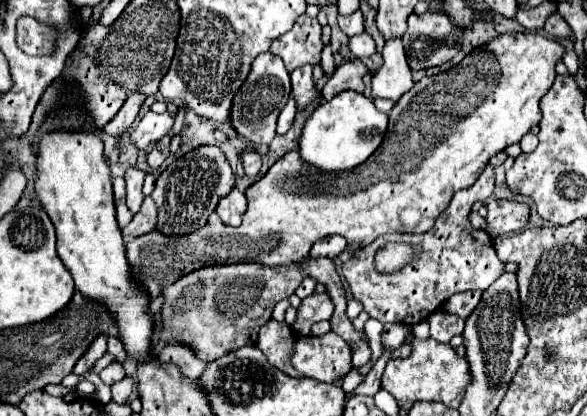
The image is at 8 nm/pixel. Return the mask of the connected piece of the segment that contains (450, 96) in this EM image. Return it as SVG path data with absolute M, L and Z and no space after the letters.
M504 32L504 34L498 34L494 36L488 44L484 46L478 46L474 48L460 64L456 64L454 68L446 70L446 72L440 72L436 76L430 76L430 78L422 78L420 82L414 84L412 92L406 92L398 102L396 106L390 110L390 122L388 122L388 132L382 140L382 144L378 146L378 150L360 166L348 170L348 172L316 172L316 168L308 168L302 160L300 160L300 154L296 150L288 152L286 156L282 156L268 172L264 178L260 178L256 184L252 184L248 190L246 190L246 198L248 198L248 210L246 214L242 216L242 224L238 228L232 228L232 226L226 226L222 224L222 220L218 218L218 214L214 212L210 218L208 218L208 224L200 230L200 232L194 232L192 236L180 236L180 238L170 238L170 236L160 236L160 232L152 230L148 236L140 236L140 238L134 238L126 244L126 256L128 256L128 262L132 264L132 272L136 276L136 280L140 280L144 284L144 288L150 292L150 298L156 298L160 288L176 282L180 276L192 272L192 270L198 270L202 266L208 266L208 264L236 264L236 262L258 262L258 264L266 264L266 266L282 266L282 264L298 264L300 260L304 260L312 248L312 244L316 240L322 240L326 236L334 236L334 234L340 234L348 240L350 246L356 246L356 248L362 248L362 246L368 246L372 240L376 240L376 236L380 234L386 234L386 232L426 232L428 228L432 228L432 224L436 222L436 218L444 212L444 208L448 208L452 196L462 190L462 188L470 188L474 182L476 182L476 176L480 176L480 172L486 168L488 160L504 150L506 146L510 144L516 144L520 142L520 138L530 132L532 126L540 124L542 120L542 112L540 112L540 98L548 92L548 88L554 84L554 78L556 78L556 64L564 58L564 46L552 38L546 38L542 34L536 34L536 32Z

